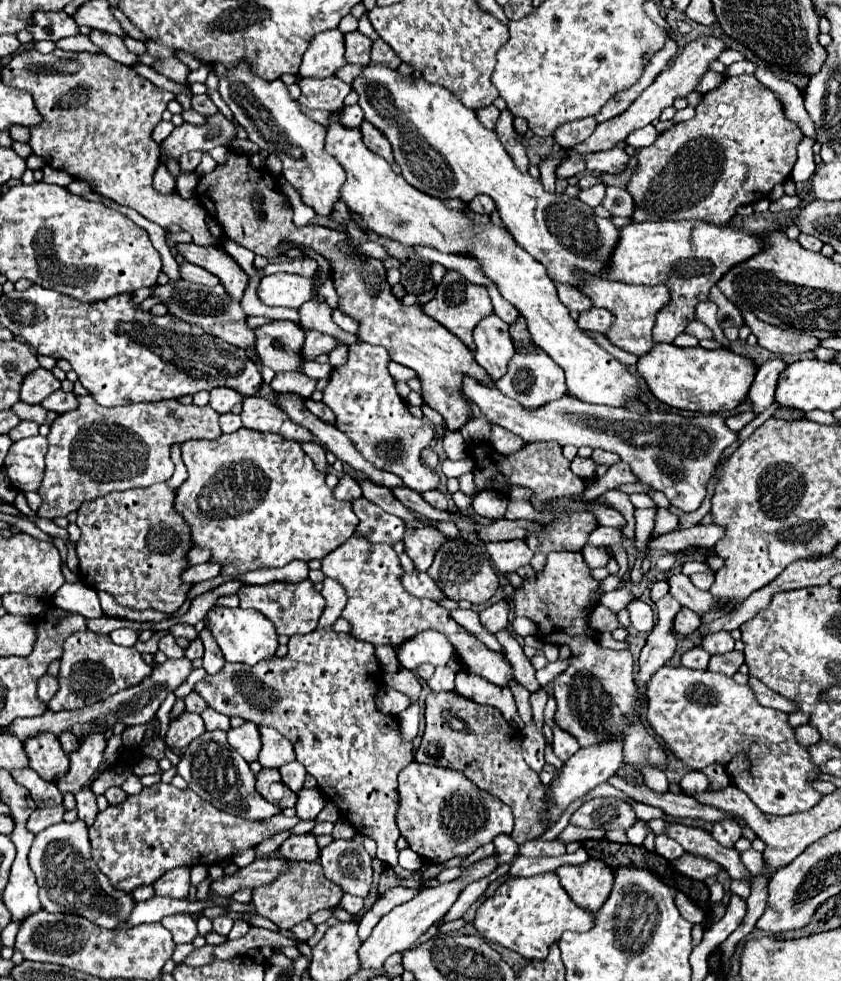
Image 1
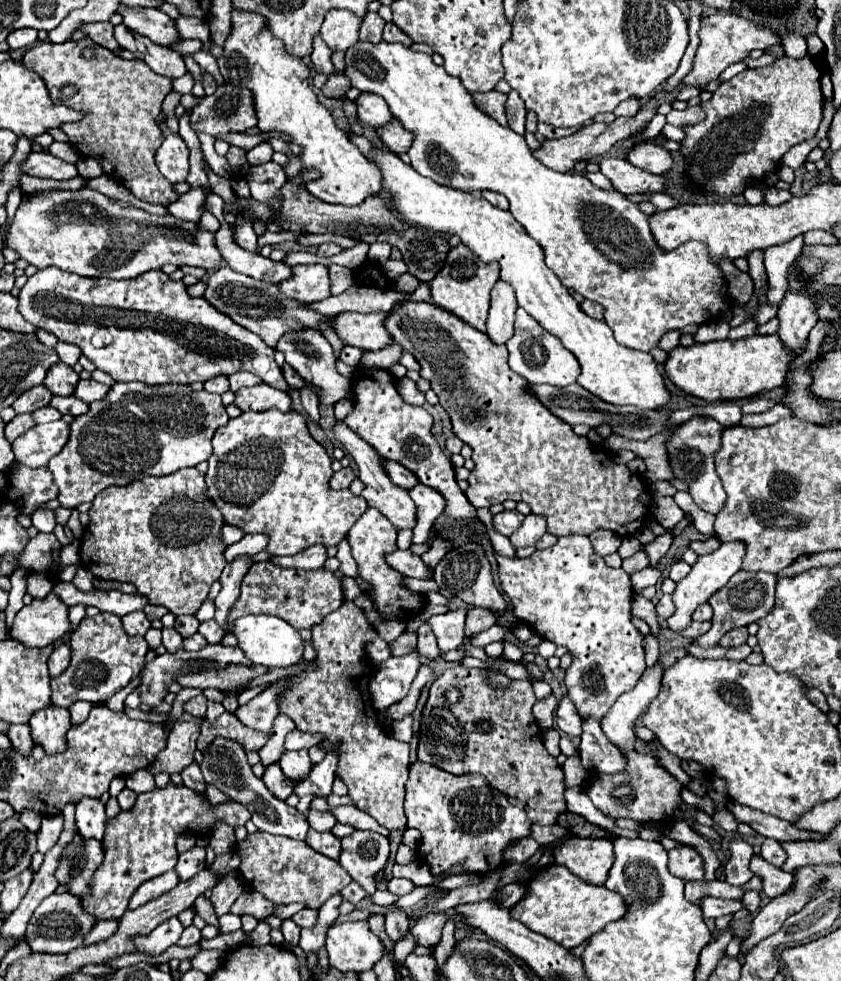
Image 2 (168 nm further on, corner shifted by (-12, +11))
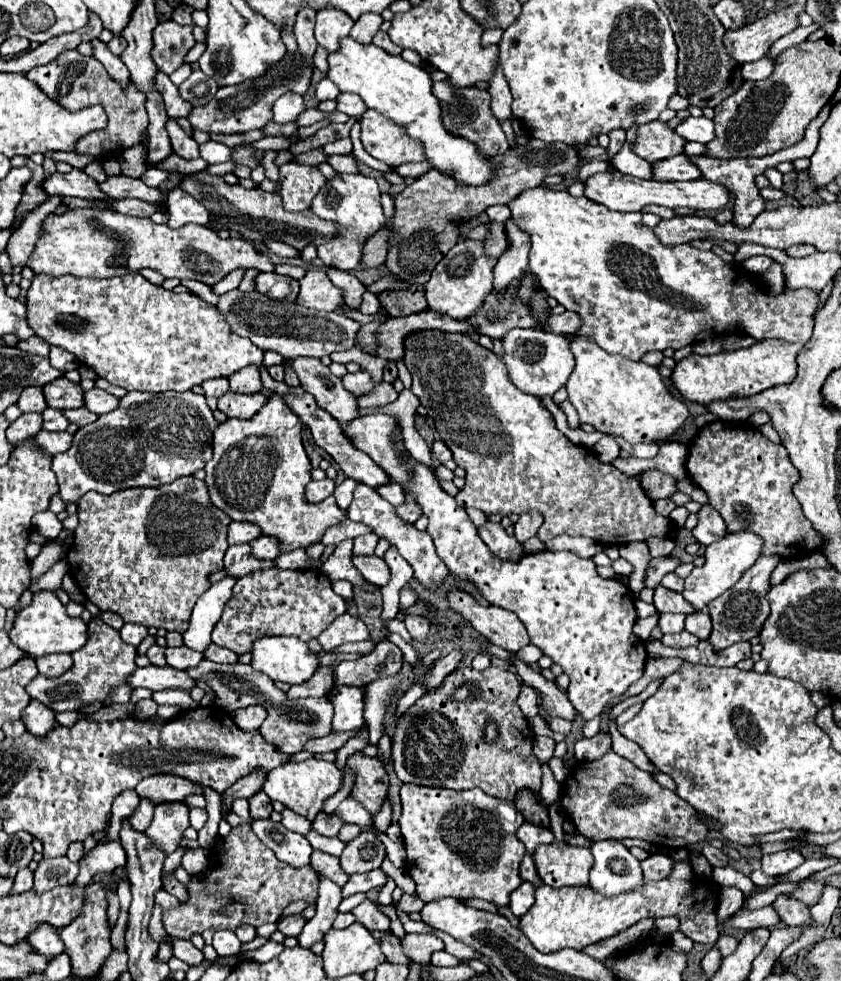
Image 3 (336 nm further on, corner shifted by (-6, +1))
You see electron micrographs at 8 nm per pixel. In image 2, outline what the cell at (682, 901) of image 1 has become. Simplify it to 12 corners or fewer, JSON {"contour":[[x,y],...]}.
{"contour":[[706,896],[702,914],[720,918],[742,910],[740,900]]}

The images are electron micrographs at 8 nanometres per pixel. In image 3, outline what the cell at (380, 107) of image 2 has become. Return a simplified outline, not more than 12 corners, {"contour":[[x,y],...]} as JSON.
{"contour":[[340,94],[338,110],[360,118],[368,110],[354,94]]}

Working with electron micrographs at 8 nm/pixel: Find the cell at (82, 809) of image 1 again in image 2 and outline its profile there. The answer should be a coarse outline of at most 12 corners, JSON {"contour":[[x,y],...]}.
{"contour":[[82,798],[76,806],[76,830],[102,840],[104,804]]}

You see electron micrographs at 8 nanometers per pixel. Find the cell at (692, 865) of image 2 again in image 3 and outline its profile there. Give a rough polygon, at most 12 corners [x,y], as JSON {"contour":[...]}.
{"contour":[[668,854],[642,860],[646,880],[658,882],[672,874],[674,860]]}

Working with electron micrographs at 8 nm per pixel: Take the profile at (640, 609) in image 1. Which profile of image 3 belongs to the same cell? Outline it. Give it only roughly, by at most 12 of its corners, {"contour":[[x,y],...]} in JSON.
{"contour":[[660,614],[660,630],[682,632],[684,614]]}

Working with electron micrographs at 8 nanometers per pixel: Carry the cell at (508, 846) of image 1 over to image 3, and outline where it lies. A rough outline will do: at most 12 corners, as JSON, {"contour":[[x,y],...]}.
{"contour":[[530,854],[520,864],[520,878],[542,884]]}

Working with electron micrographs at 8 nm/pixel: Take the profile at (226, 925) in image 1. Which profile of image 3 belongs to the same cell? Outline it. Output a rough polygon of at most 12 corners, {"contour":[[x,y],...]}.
{"contour":[[218,930],[212,946],[218,956],[240,952],[232,930]]}

